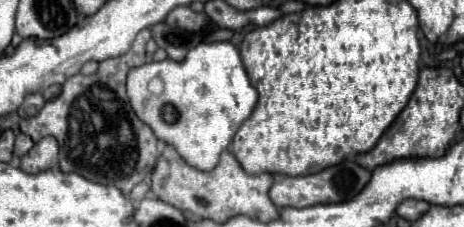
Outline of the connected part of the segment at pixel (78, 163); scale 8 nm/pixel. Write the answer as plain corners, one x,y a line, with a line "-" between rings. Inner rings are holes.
150,31
138,33
128,53
100,61
94,75
74,75
62,85
62,93
48,101
38,115
22,119
20,131
34,141
52,135
60,145
60,169
64,173
82,173
88,181
114,185
130,195
132,187
144,181
158,159
158,139
154,131
136,117
126,97
126,75
130,69
146,63
146,43

